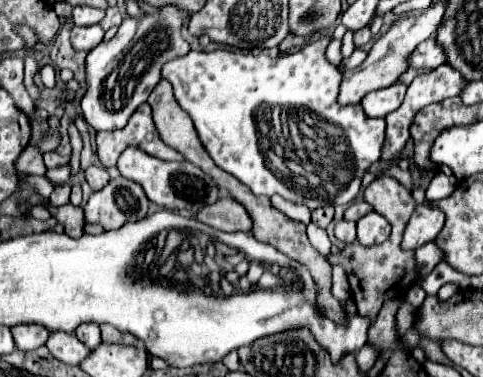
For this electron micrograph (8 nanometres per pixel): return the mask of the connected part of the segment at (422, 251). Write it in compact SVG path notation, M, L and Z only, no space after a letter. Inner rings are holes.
M427 242L415 250L415 258L417 258L417 266L419 266L419 280L421 280L439 262L443 262L443 252L439 252L439 246L435 242Z

